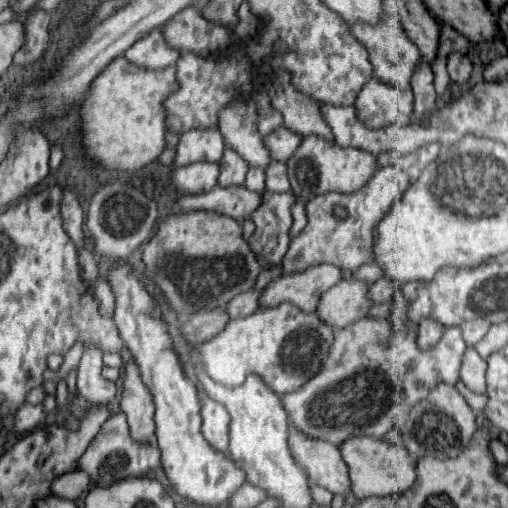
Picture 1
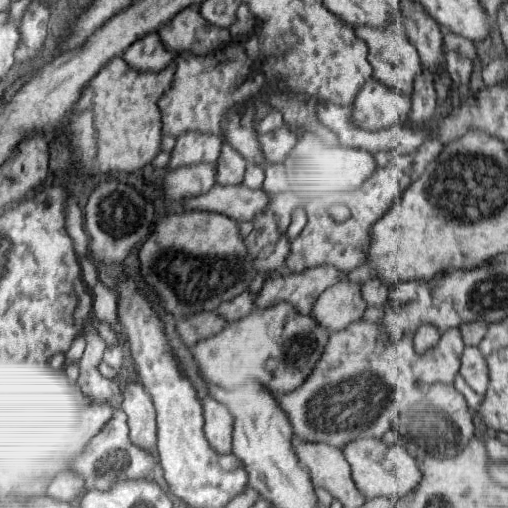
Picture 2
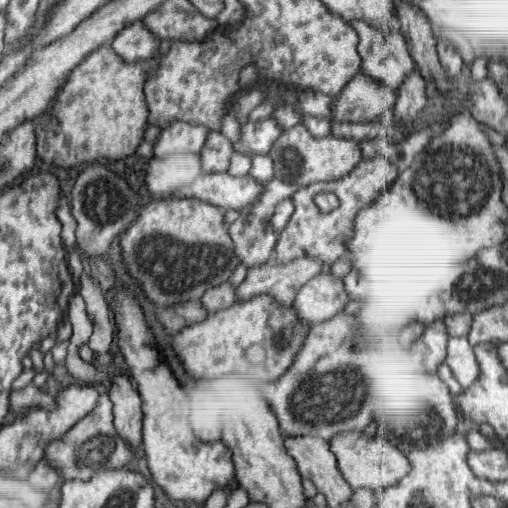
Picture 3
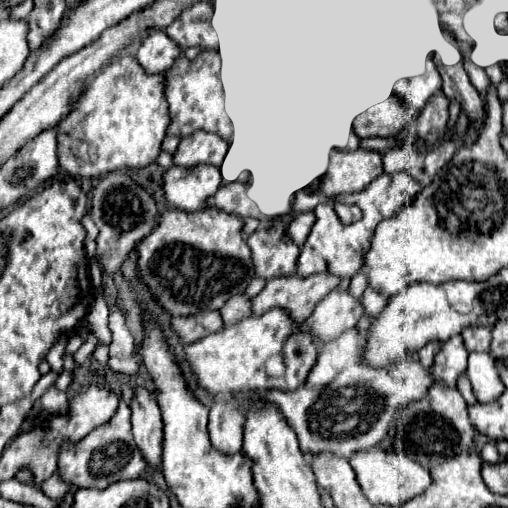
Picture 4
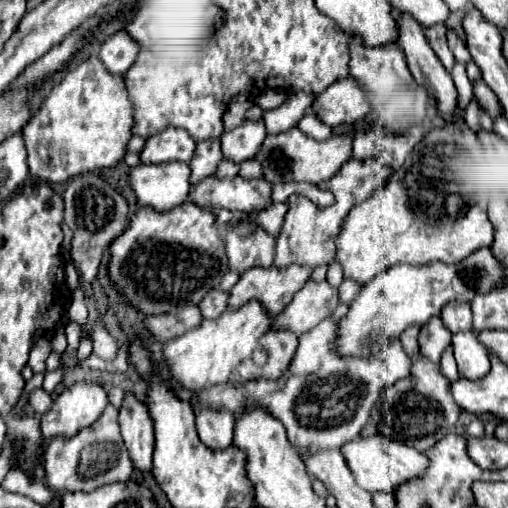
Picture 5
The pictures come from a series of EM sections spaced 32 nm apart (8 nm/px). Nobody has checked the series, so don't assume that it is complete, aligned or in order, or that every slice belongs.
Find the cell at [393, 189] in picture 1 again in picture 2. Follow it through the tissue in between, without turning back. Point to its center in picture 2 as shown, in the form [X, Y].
[324, 243]

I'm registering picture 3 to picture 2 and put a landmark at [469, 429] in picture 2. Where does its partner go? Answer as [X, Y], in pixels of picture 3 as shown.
[454, 421]

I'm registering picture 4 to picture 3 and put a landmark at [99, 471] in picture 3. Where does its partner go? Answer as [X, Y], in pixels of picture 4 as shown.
[117, 479]

